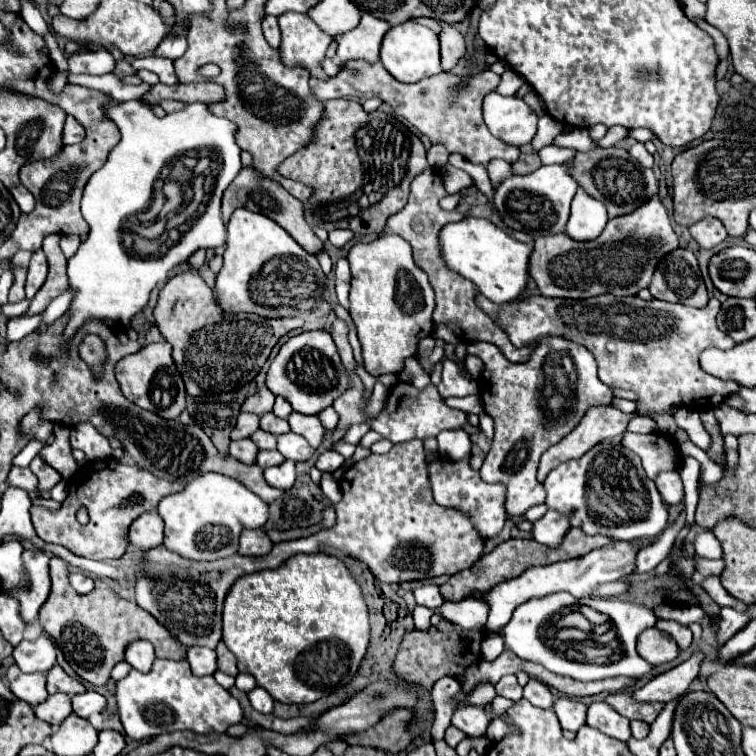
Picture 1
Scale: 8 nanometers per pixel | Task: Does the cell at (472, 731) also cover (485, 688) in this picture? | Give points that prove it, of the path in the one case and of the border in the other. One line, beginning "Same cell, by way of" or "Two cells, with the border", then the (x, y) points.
Two cells, with the border (463, 703), (478, 705), (485, 708)

